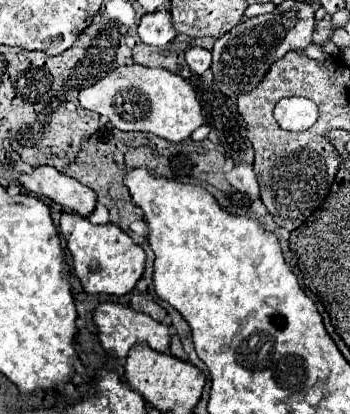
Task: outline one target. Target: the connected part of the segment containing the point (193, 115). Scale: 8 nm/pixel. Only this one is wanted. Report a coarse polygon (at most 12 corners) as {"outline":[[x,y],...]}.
{"outline":[[120,66],[80,92],[118,130],[182,142],[204,124],[166,68]]}

